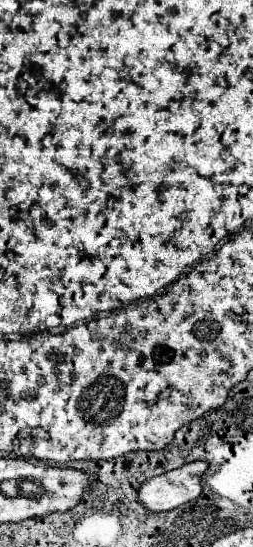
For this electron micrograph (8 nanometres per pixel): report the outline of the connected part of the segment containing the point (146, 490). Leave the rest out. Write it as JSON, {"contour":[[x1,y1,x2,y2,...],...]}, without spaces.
{"contour":[[192,461,174,471,158,475,140,487,140,501,150,511,168,511,188,503,202,493,200,479,206,469,206,461]]}

